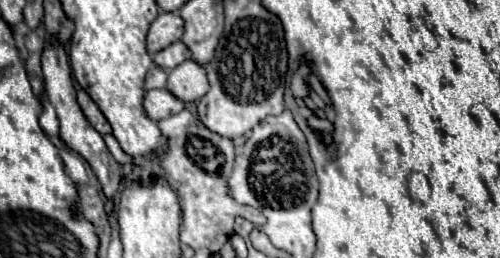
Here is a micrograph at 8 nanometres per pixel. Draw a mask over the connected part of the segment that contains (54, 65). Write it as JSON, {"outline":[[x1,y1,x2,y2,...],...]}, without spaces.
{"outline":[[49,42,45,44,43,48,43,54,41,54,41,64,43,64,43,80,45,80,45,90,47,90,47,96,57,112,57,118,59,118,59,124,61,124,61,140,75,152,79,152,87,162,89,166,93,168,93,172,97,174,99,182,103,184,103,194,107,198,113,198,113,194,117,192,119,188,119,182,121,182,121,176,123,176,123,166,119,162,115,162,115,158,111,156,111,152,107,150,101,134,87,122,85,114,81,112,79,104,77,104,77,98,75,98,75,88,73,88,73,80,71,80,71,66,69,66,69,58,67,58,67,52,63,46,59,46,59,42]]}

